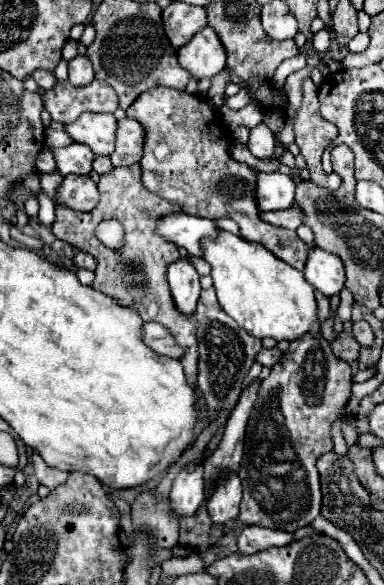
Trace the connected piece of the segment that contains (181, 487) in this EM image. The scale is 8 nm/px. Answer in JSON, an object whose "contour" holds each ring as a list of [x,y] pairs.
{"contour":[[[196,463],[192,467],[192,471],[184,469],[174,479],[170,499],[172,499],[172,509],[176,511],[178,517],[192,515],[198,509],[198,505],[206,499],[204,471],[202,469],[204,469],[204,465]]]}

